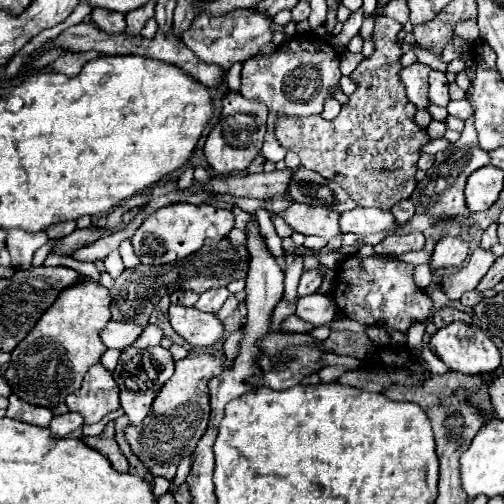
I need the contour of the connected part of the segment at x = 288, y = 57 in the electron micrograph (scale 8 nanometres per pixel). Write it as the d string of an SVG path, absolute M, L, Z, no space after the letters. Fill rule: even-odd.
M312 32L280 44L270 56L256 56L244 62L240 94L244 94L244 98L266 104L270 112L268 132L262 146L262 156L266 160L278 162L278 160L284 160L286 156L286 148L282 148L274 136L274 126L278 118L282 116L304 118L304 116L322 114L324 102L332 98L332 88L340 86L342 74L338 64L340 64L340 56L336 54L336 50L330 44L322 44L322 40L312 36ZM314 46L316 46L316 52L314 52Z

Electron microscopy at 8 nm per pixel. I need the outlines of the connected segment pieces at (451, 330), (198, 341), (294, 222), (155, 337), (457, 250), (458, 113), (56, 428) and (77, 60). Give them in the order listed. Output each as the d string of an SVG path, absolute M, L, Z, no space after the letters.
M456 322L456 324L448 324L442 330L438 330L434 334L434 338L430 340L430 350L454 372L460 374L468 374L468 376L478 376L478 374L488 374L492 370L496 370L500 366L500 350L496 348L496 344L476 326L472 324L464 324L464 322Z
M172 304L168 308L168 320L178 336L192 346L212 346L224 336L224 326L214 314L204 314L196 308Z
M292 204L284 216L282 216L294 232L306 234L306 236L322 236L324 240L340 238L340 214L320 208L320 206L308 206L308 204Z
M148 324L146 326L146 330L142 332L142 336L136 340L136 348L148 348L148 346L156 346L156 344L160 344L160 340L164 338L164 332L158 328L158 326L152 326L152 324Z
M442 238L432 252L432 268L456 268L468 256L468 242L464 238Z
M464 98L464 100L460 100L460 102L450 102L448 104L448 114L450 116L456 116L456 118L462 118L462 120L466 120L466 118L470 118L474 112L472 112L472 106L470 106L470 102Z
M66 412L62 416L54 416L50 422L50 432L54 438L64 438L82 426L82 416L76 412Z
M66 52L52 64L52 70L62 72L66 76L76 76L88 60L98 58L98 56L100 56L98 52Z

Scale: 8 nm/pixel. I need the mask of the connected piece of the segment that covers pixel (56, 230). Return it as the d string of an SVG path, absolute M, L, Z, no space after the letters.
M64 222L64 224L54 224L52 228L44 228L44 232L50 236L50 238L64 238L68 236L68 232L76 230L76 222Z

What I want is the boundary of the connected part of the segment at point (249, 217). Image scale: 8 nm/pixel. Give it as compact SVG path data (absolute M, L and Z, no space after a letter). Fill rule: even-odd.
M234 207L234 210L232 210L232 213L234 214L235 218L235 227L236 228L244 228L246 223L249 221L257 221L254 214L248 213L243 211L242 209L238 207Z

